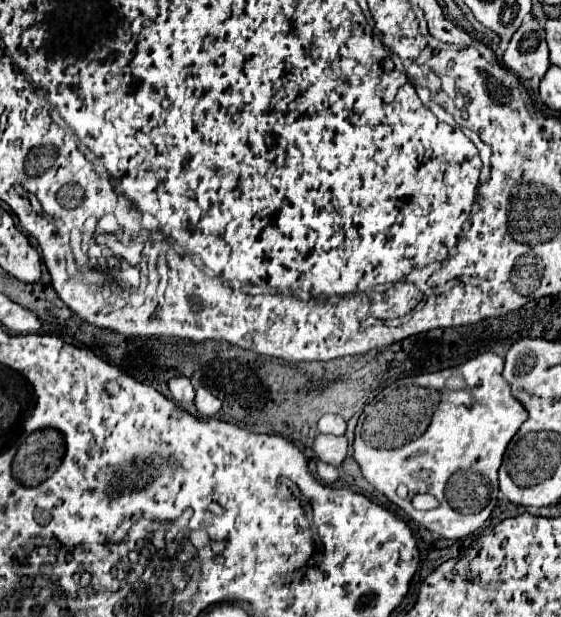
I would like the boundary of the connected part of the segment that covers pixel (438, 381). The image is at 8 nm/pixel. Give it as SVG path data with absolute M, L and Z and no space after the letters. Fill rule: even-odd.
M481 352L455 368L401 378L383 388L359 416L353 456L361 466L363 478L379 492L383 492L391 502L395 502L401 510L405 510L413 520L423 524L435 538L458 540L473 534L485 524L497 504L497 470L503 462L507 444L529 416L523 404L511 394L511 386L501 376L503 364L505 360L499 354ZM399 484L409 488L409 498L403 500L397 496ZM415 494L433 494L439 500L439 508L429 512L415 510L411 504L411 496Z

